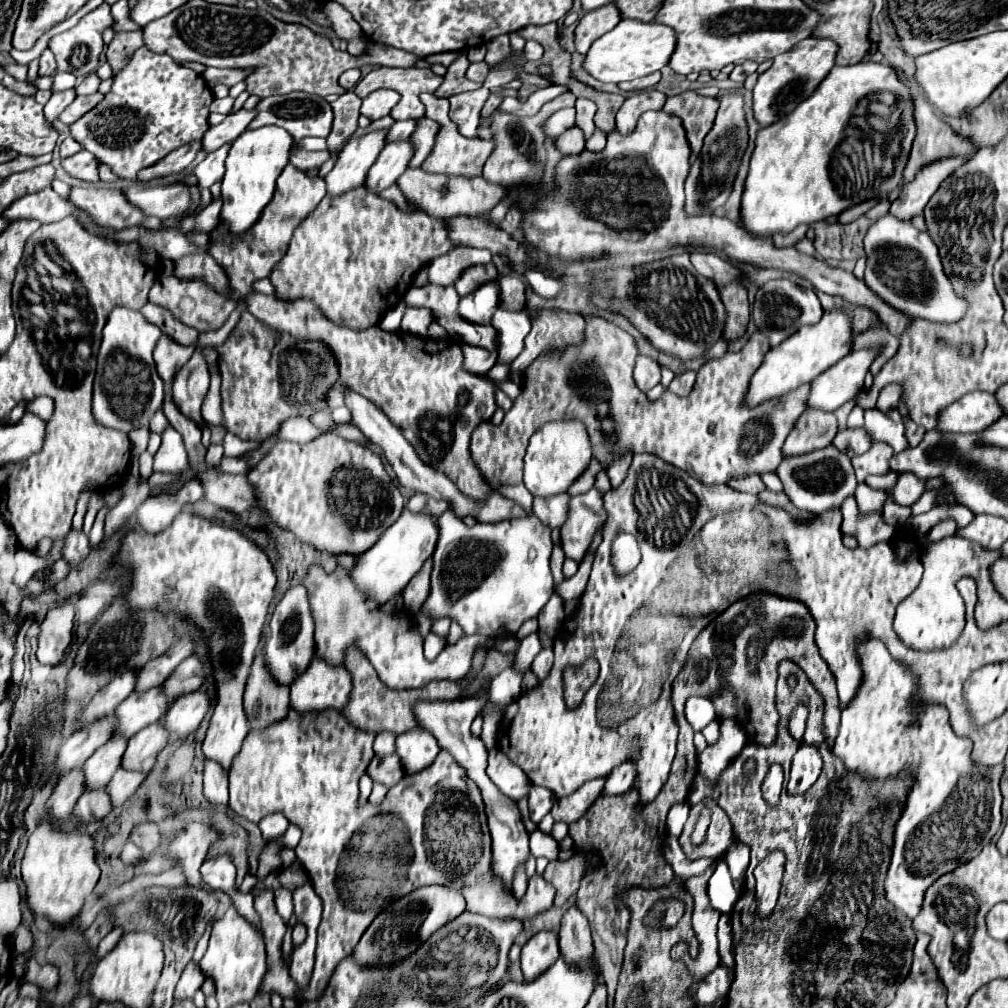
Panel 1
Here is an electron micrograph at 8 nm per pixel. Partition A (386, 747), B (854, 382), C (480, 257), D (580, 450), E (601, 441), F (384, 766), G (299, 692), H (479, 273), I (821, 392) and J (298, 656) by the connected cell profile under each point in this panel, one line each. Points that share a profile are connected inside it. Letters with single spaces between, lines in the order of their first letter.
A
B I
C
D
E
F
G
H
J

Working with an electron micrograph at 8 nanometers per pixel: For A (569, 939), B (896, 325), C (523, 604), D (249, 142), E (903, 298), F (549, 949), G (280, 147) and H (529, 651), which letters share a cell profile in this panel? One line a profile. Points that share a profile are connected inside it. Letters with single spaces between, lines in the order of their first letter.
A
B
C
D G
E
F
H

